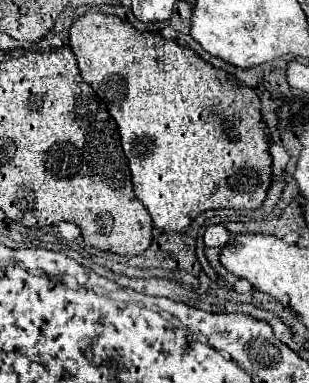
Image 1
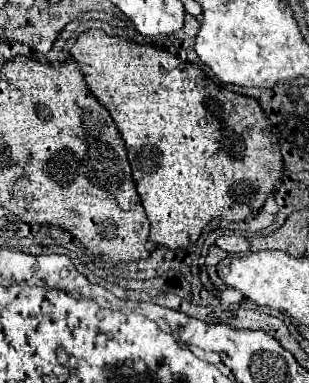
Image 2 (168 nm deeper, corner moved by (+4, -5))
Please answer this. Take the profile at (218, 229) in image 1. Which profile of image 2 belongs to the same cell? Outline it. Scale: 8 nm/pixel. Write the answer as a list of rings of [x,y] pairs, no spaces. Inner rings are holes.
[[[222,235],[216,239],[216,247],[220,247],[222,251],[228,253],[244,253],[248,251],[248,241],[244,237],[236,237],[236,235]]]

